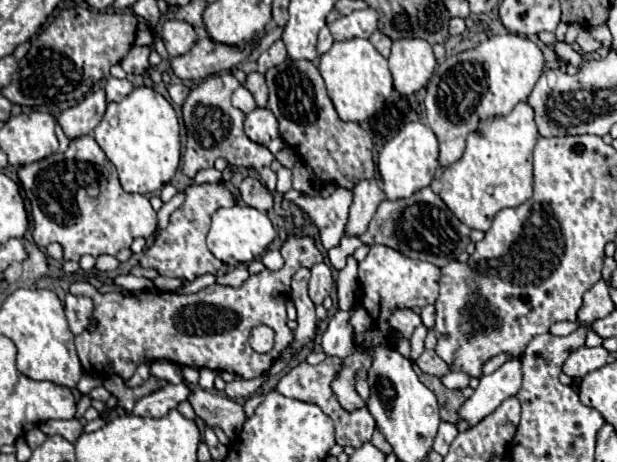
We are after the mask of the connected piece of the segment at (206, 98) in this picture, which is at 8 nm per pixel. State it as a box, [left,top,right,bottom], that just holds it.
[182,74,274,178]

